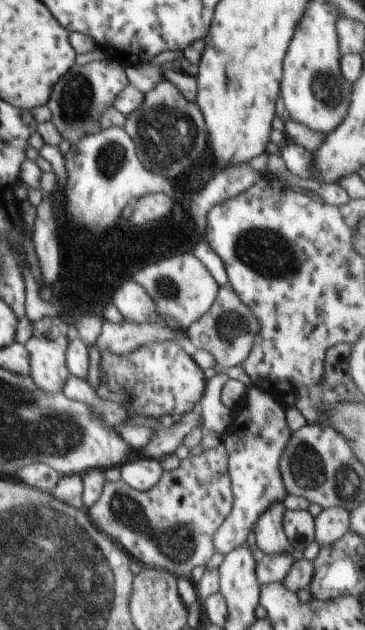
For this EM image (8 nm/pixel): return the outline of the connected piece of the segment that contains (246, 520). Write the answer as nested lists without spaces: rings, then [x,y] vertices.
[[[253,384],[245,397],[232,409],[232,423],[221,438],[228,451],[228,471],[234,498],[232,511],[218,527],[212,543],[214,549],[224,556],[236,547],[246,545],[260,515],[276,503],[284,503],[288,495],[280,470],[280,457],[293,433],[286,425],[286,410],[268,391]]]

